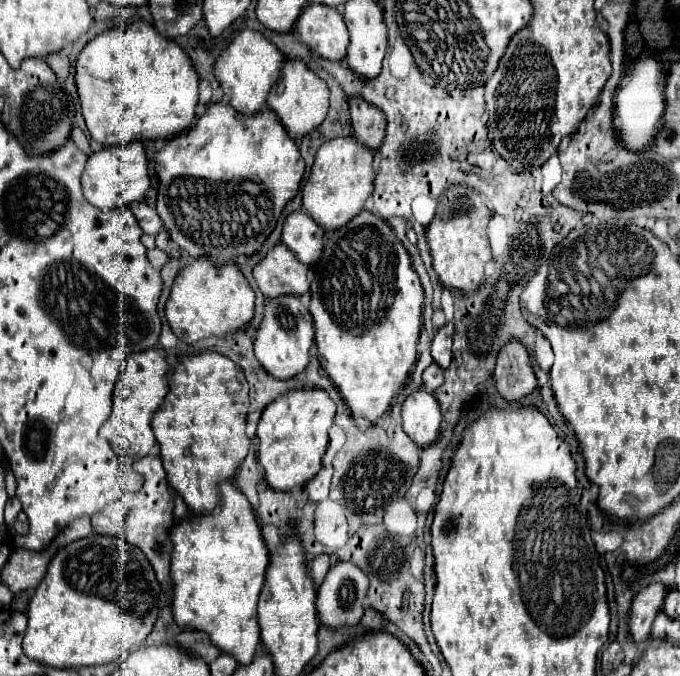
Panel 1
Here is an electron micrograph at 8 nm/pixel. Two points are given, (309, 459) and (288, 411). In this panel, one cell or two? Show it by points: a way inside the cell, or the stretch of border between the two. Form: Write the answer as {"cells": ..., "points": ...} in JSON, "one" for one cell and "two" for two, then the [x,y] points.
{"cells":"one","points":[[304,425]]}

